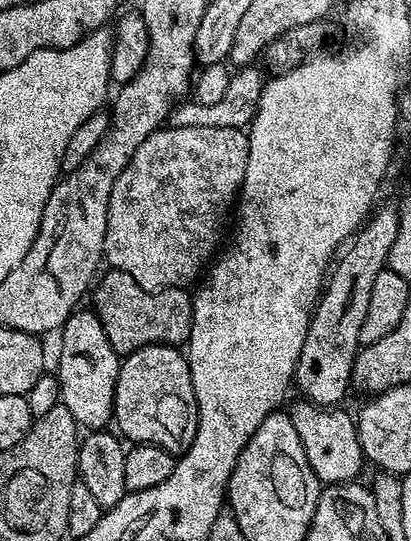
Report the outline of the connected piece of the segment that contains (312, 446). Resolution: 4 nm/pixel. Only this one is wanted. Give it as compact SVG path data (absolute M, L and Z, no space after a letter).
M307 400L299 401L290 407L292 423L294 428L298 428L298 440L302 440L306 460L310 460L310 468L316 479L321 484L339 484L359 479L360 469L366 466L366 459L353 415L340 410L344 408L316 406Z

